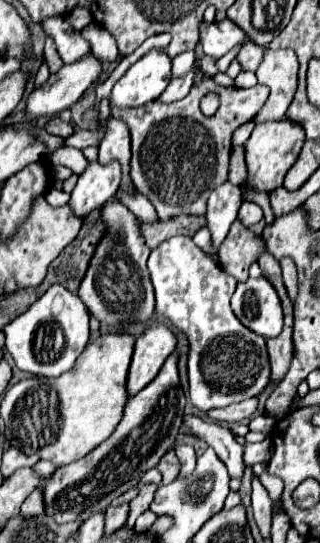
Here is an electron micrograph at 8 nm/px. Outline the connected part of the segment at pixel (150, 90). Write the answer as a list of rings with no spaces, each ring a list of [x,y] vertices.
[[[150,51],[136,61],[110,93],[112,107],[140,107],[154,101],[170,83],[170,57],[164,51]]]

